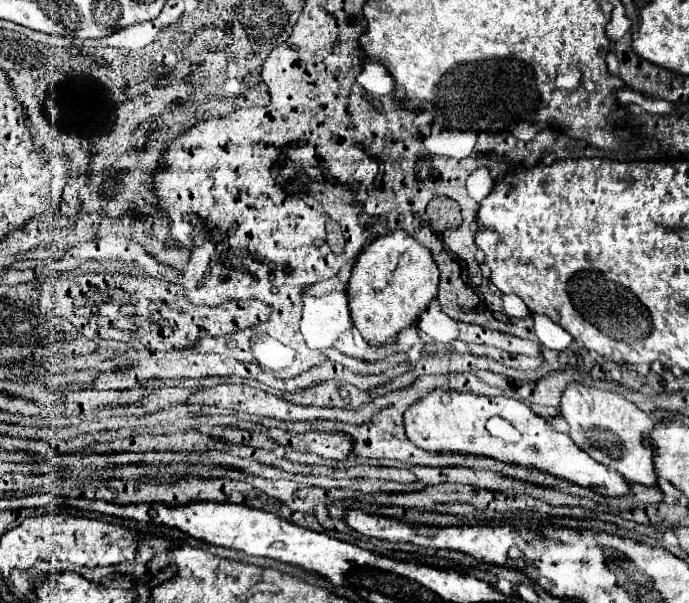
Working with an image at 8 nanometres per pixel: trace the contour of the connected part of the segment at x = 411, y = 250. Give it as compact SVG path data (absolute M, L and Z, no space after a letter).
M395 230L375 238L359 254L351 270L347 296L355 328L369 344L385 344L419 318L419 314L437 296L437 284L439 268L433 260L433 254L427 252L427 248L405 230Z

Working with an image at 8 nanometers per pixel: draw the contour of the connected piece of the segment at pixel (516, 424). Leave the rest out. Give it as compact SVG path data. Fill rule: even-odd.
M435 388L413 402L403 414L403 420L409 440L423 450L487 454L505 462L547 470L581 486L593 486L595 490L609 496L619 496L627 492L625 478L595 462L587 452L577 448L567 434L555 432L545 422L545 418L537 416L535 412L531 412L531 408L515 398L481 396L469 390ZM491 418L499 418L497 428L489 428Z

